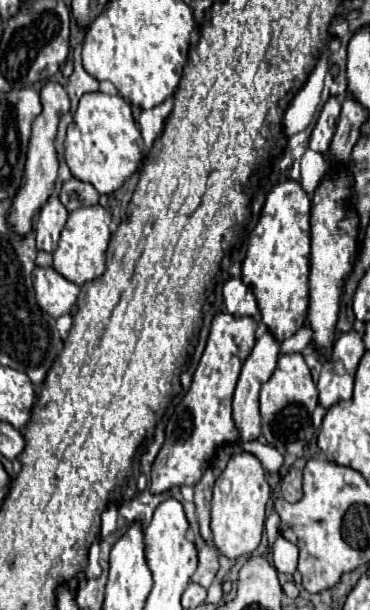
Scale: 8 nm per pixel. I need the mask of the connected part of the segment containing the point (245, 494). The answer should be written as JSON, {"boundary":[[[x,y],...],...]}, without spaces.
{"boundary":[[[235,454],[227,462],[227,468],[215,480],[213,500],[211,500],[211,532],[213,546],[219,554],[235,560],[249,556],[261,542],[261,532],[265,526],[265,506],[271,498],[271,488],[265,480],[265,470],[261,462],[249,454]]]}

